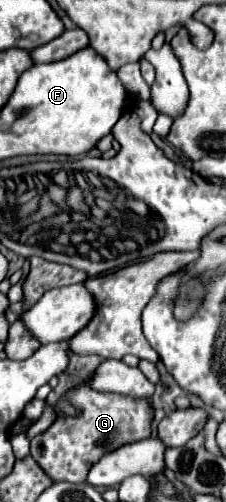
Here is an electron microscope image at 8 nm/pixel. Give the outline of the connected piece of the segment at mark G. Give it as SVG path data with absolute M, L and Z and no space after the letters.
M87 378L83 384L73 386L65 392L71 406L77 408L77 416L57 416L57 420L39 436L31 440L31 456L45 470L45 474L59 482L85 482L91 466L101 460L101 456L151 436L153 406L145 398L131 398L125 394L97 392Z

